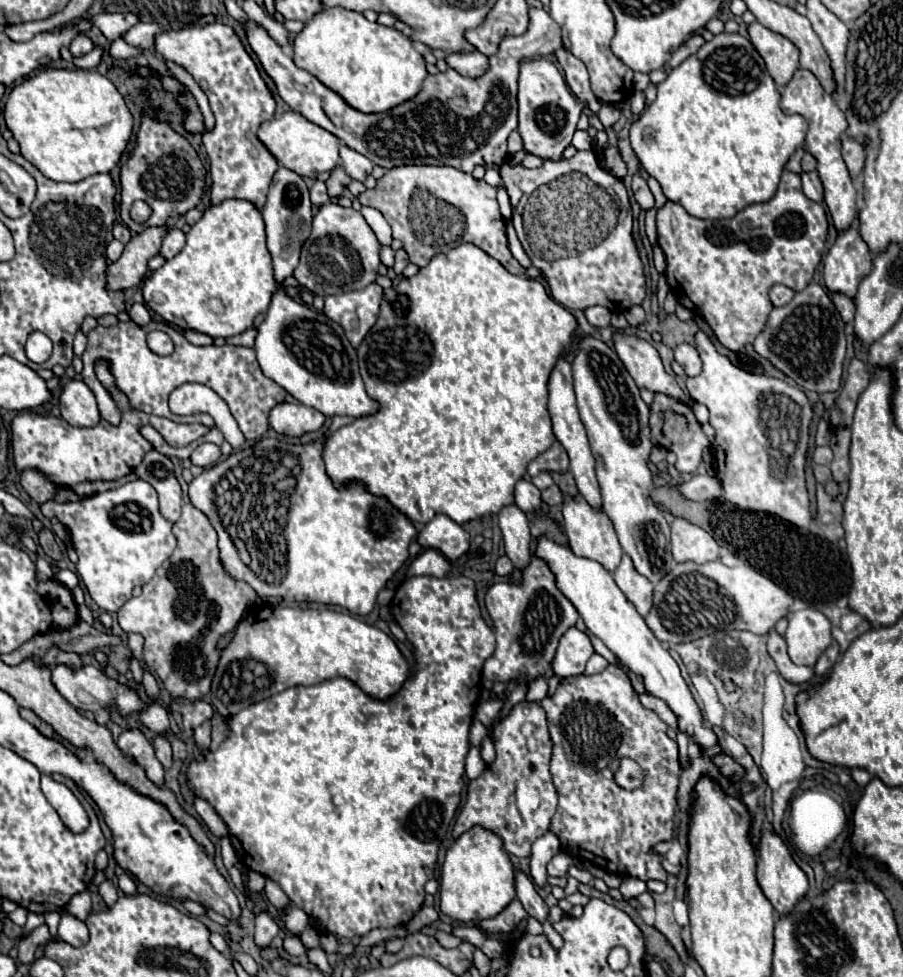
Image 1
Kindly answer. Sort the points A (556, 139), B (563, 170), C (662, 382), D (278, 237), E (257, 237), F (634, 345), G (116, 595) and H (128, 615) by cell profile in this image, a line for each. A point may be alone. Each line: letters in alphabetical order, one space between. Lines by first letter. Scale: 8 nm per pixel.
A
B
C F
D
E
G
H

